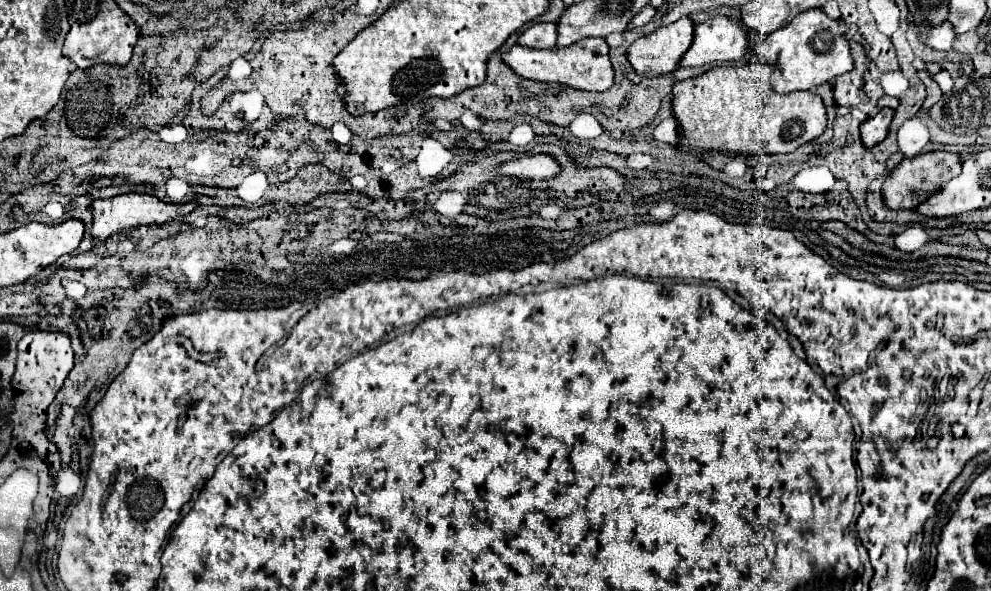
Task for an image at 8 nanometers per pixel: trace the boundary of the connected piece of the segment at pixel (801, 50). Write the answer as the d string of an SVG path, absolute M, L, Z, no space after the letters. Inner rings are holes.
M820 8L806 10L798 14L786 28L766 34L756 44L756 56L760 62L774 68L770 76L770 86L778 94L788 94L796 90L812 90L824 82L832 82L836 76L846 74L854 68L848 42L842 36L840 22L828 18Z

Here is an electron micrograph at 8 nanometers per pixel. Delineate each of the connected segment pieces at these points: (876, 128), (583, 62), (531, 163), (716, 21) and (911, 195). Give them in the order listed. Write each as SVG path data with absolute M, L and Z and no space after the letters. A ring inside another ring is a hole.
M882 108L874 118L868 118L866 122L860 124L860 134L862 134L862 144L866 148L874 148L888 136L888 126L894 118L894 110Z
M586 38L568 48L550 48L550 50L512 46L508 52L502 54L502 62L522 78L536 82L556 82L578 90L606 92L606 88L610 88L614 82L614 70L608 58L608 44L604 38Z
M536 154L536 156L524 156L520 160L512 160L502 164L500 168L502 176L516 176L522 180L544 180L544 178L552 178L560 172L558 162L552 156L546 154Z
M714 16L694 28L694 40L682 56L680 66L704 66L710 62L728 62L742 58L746 50L746 30L736 20Z
M932 150L914 158L904 158L900 164L896 164L896 168L888 174L888 178L882 184L882 200L884 206L888 206L890 210L908 210L908 208L916 208L918 204L924 202L924 198L928 198L940 184L952 180L954 176L960 174L960 162L958 162L958 154L952 152L944 152L944 150Z

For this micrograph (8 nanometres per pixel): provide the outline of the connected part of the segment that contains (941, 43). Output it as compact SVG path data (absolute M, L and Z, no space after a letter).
M944 22L940 26L934 26L926 34L918 34L918 40L934 50L952 50L956 34L954 34L954 28L948 22Z

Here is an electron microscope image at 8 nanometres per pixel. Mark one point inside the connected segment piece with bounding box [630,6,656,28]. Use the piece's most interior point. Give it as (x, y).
(647, 14)

